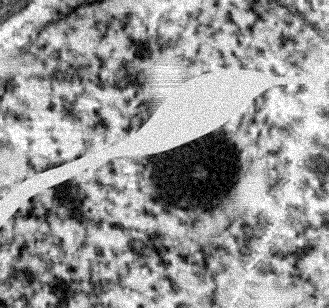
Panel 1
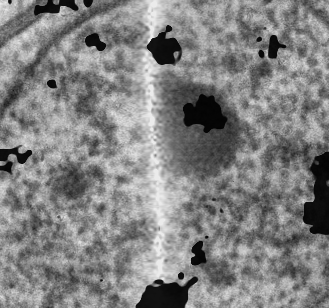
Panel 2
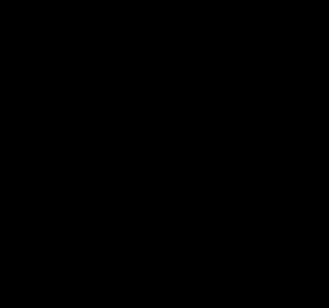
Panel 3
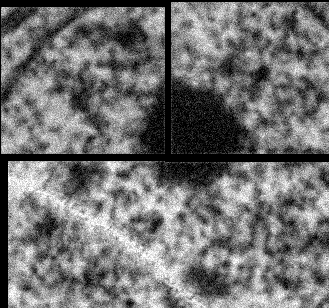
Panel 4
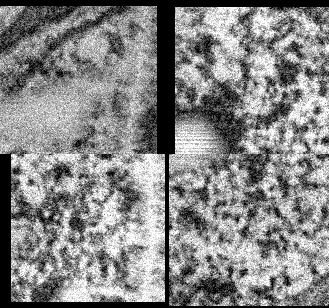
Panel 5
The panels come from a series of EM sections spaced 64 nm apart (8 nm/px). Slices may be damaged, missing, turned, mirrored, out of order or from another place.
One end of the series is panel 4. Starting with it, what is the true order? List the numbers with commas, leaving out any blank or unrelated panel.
4, 2, 1, 5

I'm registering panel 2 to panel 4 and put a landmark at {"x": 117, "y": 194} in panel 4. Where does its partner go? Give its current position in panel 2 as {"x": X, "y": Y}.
{"x": 118, "y": 197}

